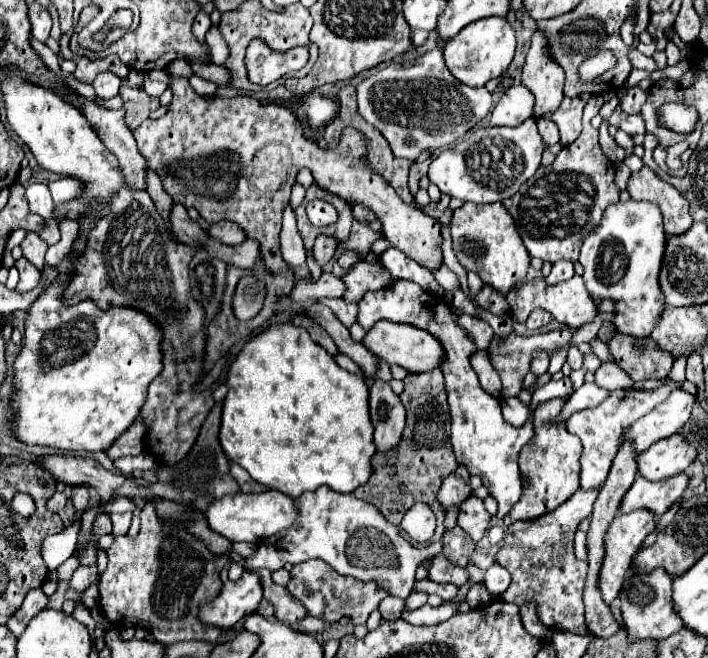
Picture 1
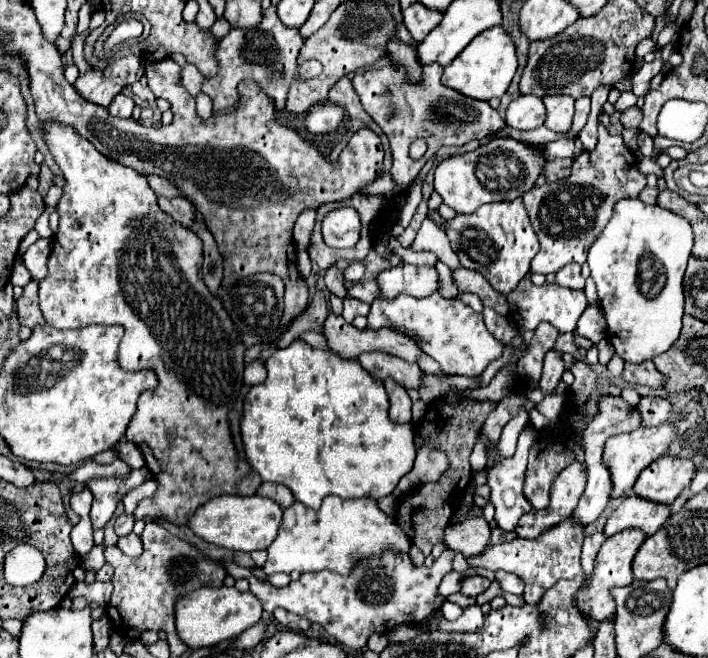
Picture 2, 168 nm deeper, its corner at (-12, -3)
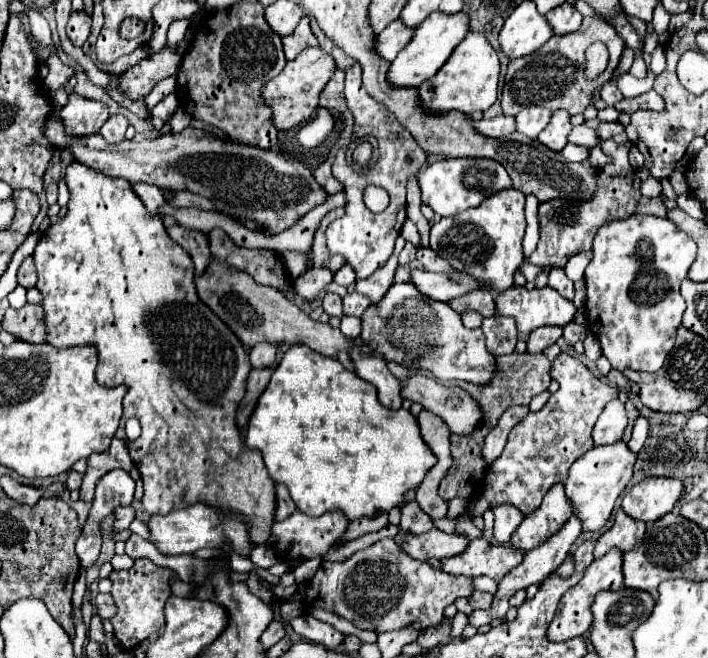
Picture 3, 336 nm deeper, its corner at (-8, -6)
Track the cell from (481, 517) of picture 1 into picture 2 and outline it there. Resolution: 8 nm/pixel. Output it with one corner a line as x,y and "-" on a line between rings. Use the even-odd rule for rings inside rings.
484,517
464,519
460,523
450,523
444,531
444,545
454,553
462,553
466,557
478,555
490,541
490,527

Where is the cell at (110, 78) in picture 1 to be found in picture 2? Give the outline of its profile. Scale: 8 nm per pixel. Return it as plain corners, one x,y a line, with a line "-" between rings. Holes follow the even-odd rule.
116,95
116,101
112,101
110,105
110,115
112,117
120,117
120,119
128,119
132,117
132,111
134,111
134,101
126,95

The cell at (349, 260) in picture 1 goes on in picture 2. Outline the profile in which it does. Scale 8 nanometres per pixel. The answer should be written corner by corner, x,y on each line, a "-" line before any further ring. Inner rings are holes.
354,261
354,263
350,263
348,265
348,269
344,271
344,279
348,279
348,281
360,281
362,279
362,275
364,275
364,265
360,263
360,261

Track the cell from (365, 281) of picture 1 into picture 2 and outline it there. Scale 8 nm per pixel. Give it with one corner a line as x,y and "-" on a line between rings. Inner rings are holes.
398,265
386,269
378,275
378,283
382,289
380,297
392,299
400,293
408,293
414,297
426,297
438,291
438,271
436,267
414,267
414,265

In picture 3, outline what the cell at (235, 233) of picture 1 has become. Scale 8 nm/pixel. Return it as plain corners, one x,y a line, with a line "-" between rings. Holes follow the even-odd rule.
72,160
68,164
64,180
66,180
66,186
70,192
68,214
60,224
52,224
42,234
42,238
34,250
34,264
36,264
36,272
38,272
36,288
44,296
42,308
44,308
44,322
46,322
46,330
48,330
46,340
56,348
68,348
68,346
76,346
76,344
94,344
98,348
96,380
102,386
118,386
118,384
128,386
128,394
124,396
124,414
122,414
122,422
116,432
116,438
122,438
128,444
130,458
134,462
138,462
136,466
138,466
140,476
144,480
144,496
142,496
140,504
150,516
168,514
172,510
182,510
182,508
188,508
196,502
204,502
204,504
210,504
210,506
216,506
222,510
236,510
236,512
244,514
250,520
252,542
266,544
270,538
268,536
270,526
274,522
274,482
268,476
262,454
258,450
248,450
240,438
238,428
236,428
236,406
240,404
240,400
246,392
246,378
248,378
248,372
252,370
244,344
236,338
236,334
232,334
232,330
228,330
228,326
224,326
224,322
220,318
216,318
216,314
212,314
212,310
208,310
208,306
204,306
204,302
200,302
200,298
196,294
196,286
194,286
192,258
188,258
188,252
182,246
176,246
176,242
172,242
168,238
168,232
166,232
162,220
158,216
152,216
148,210
144,210
144,202
140,202
138,194
134,194
128,180
106,176
100,170
92,170
76,160
-
128,418
138,418
138,422
142,426
142,434
136,440
126,440
124,424

